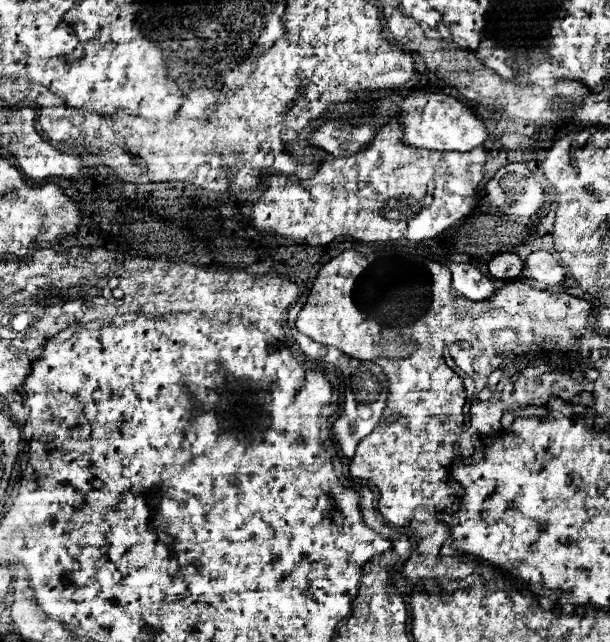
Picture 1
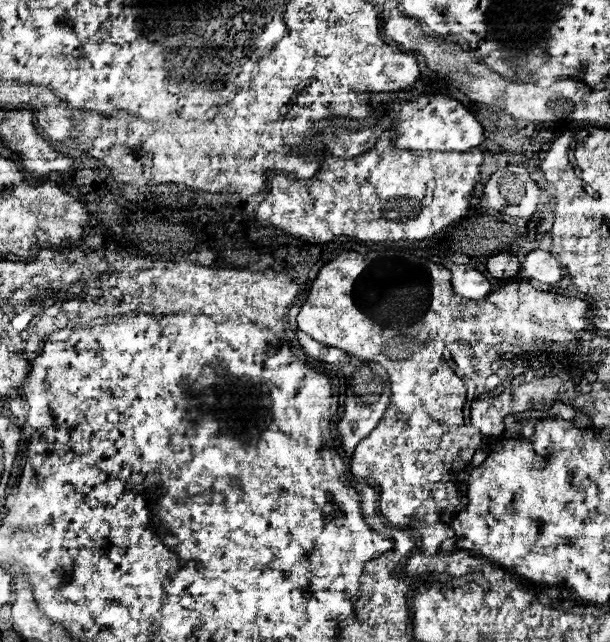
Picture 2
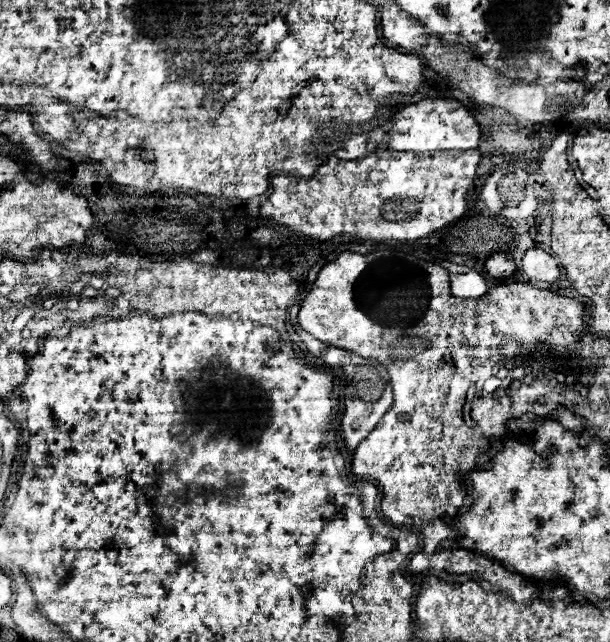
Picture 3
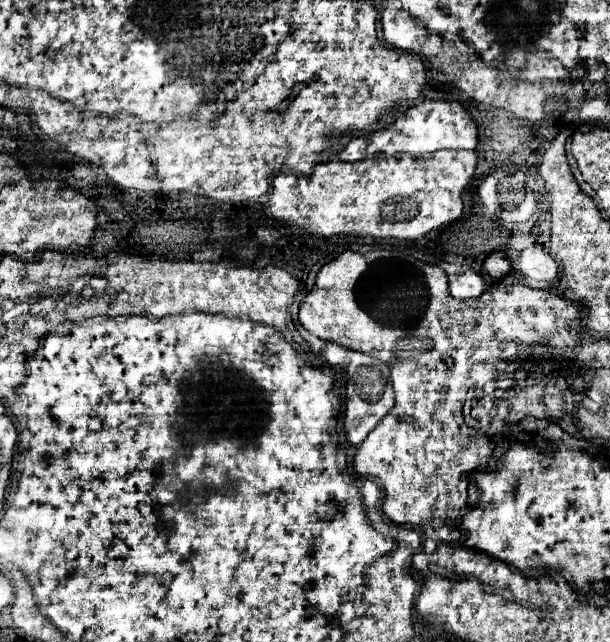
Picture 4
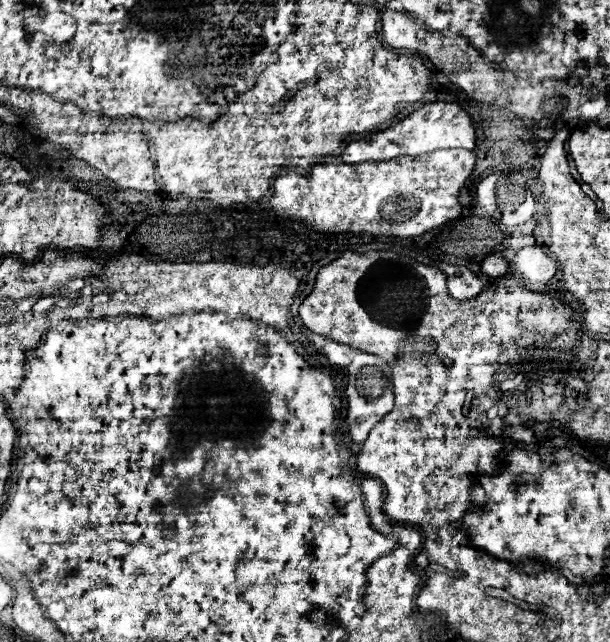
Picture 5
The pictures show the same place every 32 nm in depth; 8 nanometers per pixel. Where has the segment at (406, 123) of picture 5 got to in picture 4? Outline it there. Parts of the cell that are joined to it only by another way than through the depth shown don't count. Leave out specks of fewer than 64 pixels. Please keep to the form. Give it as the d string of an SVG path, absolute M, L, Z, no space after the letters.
M426 100L418 108L410 108L394 124L384 130L372 132L366 138L354 138L346 144L346 150L338 154L344 162L360 162L364 158L382 158L396 154L426 154L436 150L474 150L478 144L478 130L470 114L458 102Z

